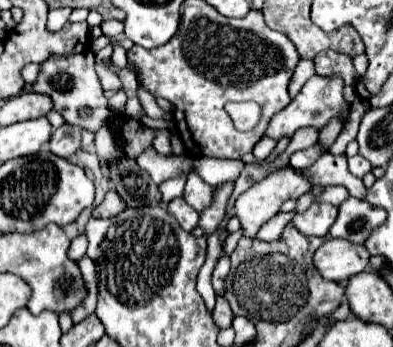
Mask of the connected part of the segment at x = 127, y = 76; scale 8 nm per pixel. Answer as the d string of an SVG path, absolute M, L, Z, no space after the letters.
M115 68L115 74L117 74L119 80L123 82L125 94L127 94L129 98L135 96L135 94L137 94L137 78L135 78L135 74L133 74L131 70L127 70L127 68Z

